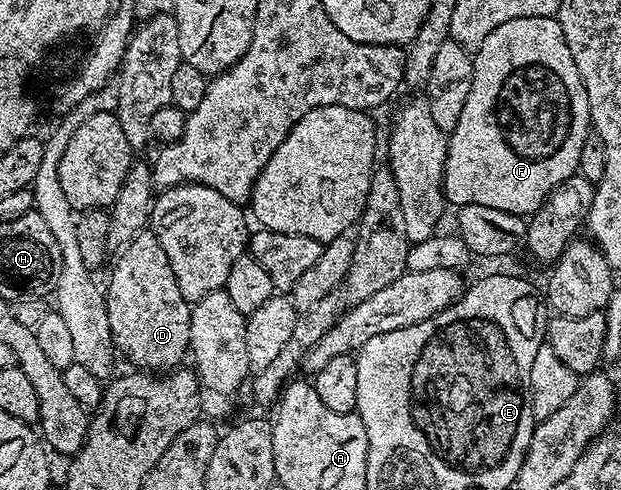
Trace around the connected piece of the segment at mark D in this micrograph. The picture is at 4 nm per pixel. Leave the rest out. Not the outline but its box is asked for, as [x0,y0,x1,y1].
[106,229,192,373]

